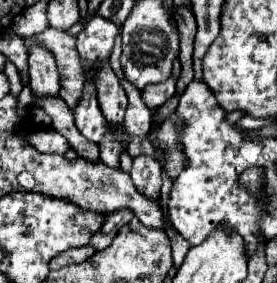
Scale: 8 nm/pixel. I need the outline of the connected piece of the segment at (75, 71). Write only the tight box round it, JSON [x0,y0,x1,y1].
[24,28,84,110]

